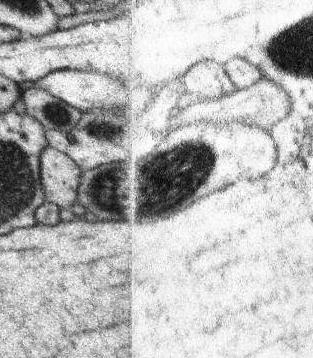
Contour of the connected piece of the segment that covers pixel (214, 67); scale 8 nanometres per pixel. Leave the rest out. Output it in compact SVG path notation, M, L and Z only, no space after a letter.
M216 60L199 63L184 76L184 83L200 99L222 99L240 90L227 67Z

